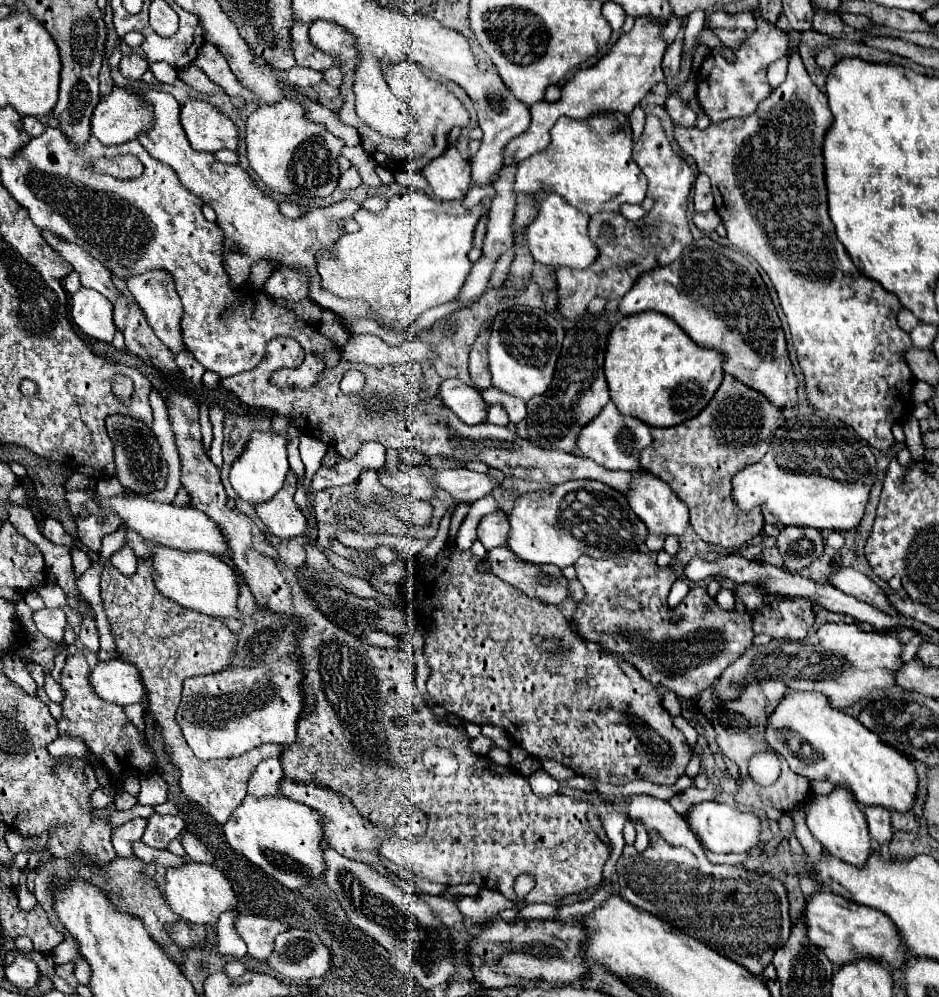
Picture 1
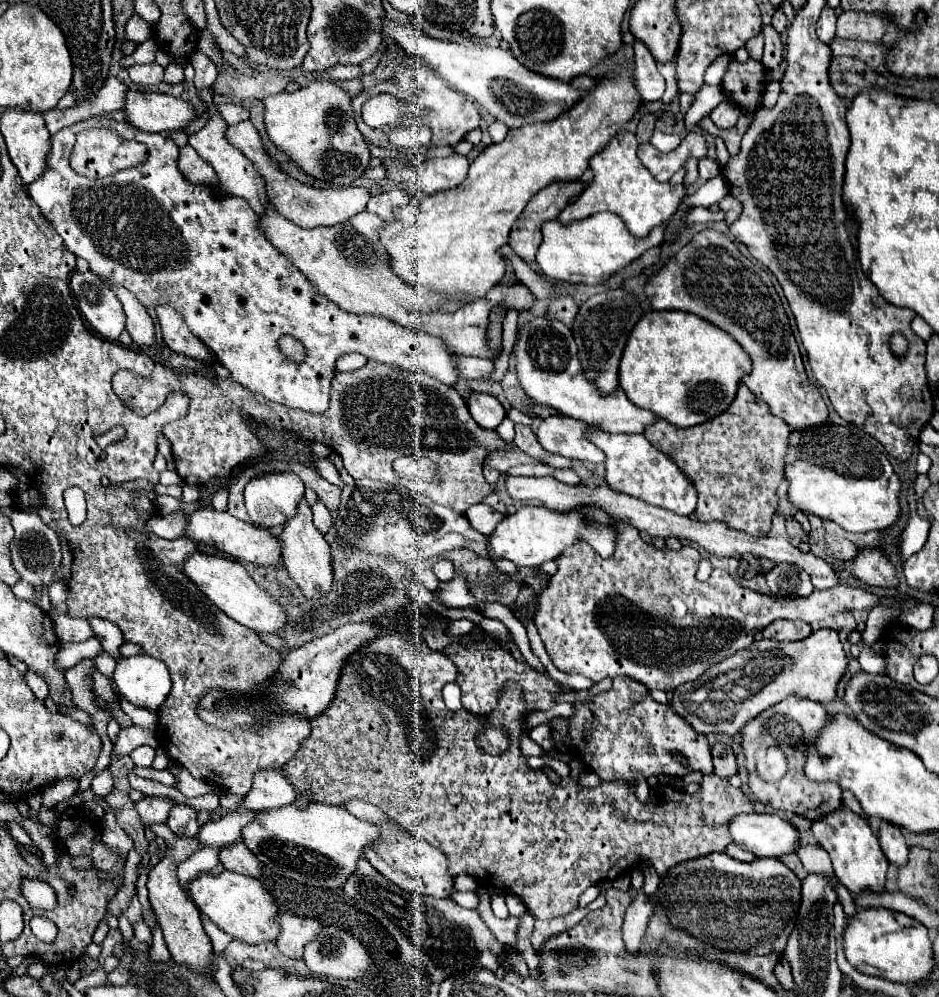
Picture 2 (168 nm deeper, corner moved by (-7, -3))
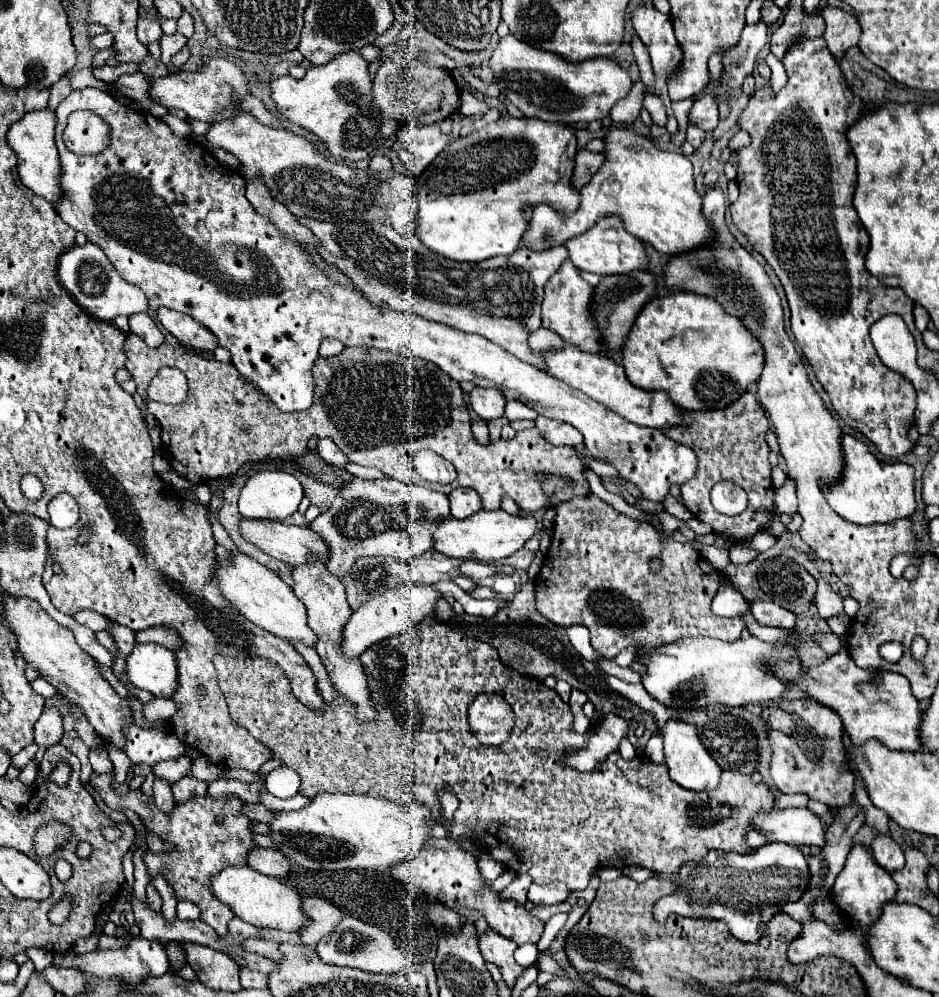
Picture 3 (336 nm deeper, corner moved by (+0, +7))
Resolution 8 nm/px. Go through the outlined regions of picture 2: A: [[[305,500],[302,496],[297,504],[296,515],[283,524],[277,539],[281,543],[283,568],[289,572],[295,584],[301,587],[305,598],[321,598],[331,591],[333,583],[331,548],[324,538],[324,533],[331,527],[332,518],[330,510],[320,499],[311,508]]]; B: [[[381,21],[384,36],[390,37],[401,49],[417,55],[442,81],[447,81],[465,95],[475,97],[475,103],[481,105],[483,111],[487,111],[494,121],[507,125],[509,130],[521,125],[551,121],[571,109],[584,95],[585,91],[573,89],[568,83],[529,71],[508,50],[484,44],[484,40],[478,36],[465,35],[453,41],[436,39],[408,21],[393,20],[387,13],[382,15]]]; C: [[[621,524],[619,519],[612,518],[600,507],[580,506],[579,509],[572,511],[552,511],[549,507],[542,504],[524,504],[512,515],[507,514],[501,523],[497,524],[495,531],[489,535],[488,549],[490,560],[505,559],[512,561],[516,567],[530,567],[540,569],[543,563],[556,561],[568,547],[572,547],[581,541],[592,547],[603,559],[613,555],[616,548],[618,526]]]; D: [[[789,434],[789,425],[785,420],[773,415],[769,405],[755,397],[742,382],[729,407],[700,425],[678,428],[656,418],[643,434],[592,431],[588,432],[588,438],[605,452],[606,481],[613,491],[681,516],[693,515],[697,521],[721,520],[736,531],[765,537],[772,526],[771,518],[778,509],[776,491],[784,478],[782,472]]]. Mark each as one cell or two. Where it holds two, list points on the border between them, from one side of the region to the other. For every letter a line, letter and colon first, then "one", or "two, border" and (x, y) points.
A: two, border (311, 508), (312, 522), (323, 534)
B: one
C: one
D: two, border (643, 434), (678, 466), (680, 472), (694, 486), (697, 502), (693, 514)

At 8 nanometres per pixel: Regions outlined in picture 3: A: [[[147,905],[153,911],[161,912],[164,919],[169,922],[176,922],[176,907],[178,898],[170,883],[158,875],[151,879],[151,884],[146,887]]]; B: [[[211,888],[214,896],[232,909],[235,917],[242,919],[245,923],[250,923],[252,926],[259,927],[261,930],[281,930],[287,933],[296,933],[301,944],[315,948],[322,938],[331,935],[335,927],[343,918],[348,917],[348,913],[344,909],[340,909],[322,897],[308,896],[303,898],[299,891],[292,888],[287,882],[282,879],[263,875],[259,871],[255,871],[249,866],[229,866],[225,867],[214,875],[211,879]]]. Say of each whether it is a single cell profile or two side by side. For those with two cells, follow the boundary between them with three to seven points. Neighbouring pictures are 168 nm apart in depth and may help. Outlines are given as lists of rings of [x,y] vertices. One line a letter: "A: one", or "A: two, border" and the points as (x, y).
A: two, border (150, 884), (155, 888), (161, 899), (161, 911)
B: two, border (303, 898), (301, 906), (310, 918), (310, 921), (299, 934)

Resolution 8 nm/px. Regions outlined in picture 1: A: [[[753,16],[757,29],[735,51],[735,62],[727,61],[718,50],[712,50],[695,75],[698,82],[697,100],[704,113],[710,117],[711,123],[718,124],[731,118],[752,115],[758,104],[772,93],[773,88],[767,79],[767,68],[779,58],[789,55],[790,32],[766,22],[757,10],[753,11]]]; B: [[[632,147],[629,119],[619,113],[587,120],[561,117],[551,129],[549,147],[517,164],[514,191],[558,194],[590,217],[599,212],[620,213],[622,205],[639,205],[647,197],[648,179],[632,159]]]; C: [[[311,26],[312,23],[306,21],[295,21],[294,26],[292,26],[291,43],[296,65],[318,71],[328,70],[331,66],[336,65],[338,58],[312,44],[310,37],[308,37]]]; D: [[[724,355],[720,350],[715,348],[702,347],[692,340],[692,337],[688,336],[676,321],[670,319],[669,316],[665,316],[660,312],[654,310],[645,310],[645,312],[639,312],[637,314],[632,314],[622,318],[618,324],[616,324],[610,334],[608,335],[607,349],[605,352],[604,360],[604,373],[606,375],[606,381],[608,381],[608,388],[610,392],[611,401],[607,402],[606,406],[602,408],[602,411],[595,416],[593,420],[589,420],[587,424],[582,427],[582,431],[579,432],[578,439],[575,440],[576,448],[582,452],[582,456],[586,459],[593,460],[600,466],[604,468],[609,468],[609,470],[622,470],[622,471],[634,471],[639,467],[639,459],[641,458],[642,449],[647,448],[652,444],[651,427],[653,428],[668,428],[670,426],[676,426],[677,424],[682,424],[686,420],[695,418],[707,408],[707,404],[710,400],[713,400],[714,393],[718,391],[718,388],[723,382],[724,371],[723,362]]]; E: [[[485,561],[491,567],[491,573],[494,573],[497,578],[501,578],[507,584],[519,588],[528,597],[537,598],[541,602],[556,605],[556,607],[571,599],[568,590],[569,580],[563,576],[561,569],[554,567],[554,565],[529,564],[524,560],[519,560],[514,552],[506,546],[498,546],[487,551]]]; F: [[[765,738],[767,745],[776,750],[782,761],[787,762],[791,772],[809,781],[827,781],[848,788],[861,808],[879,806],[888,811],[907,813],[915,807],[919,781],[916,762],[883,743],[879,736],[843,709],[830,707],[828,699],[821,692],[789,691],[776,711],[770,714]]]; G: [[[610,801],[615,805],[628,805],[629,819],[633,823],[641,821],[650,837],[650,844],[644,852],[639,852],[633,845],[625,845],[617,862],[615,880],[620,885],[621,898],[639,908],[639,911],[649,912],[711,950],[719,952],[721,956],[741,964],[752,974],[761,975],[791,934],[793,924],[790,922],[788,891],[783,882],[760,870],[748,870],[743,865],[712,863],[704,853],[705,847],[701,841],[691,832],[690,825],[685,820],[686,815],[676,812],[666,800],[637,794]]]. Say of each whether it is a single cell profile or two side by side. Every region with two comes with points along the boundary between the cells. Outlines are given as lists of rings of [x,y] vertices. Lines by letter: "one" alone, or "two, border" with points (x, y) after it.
A: one
B: one
C: one
D: two, border (611, 401), (623, 414), (631, 414), (641, 418), (650, 427)
E: one
F: one
G: one

